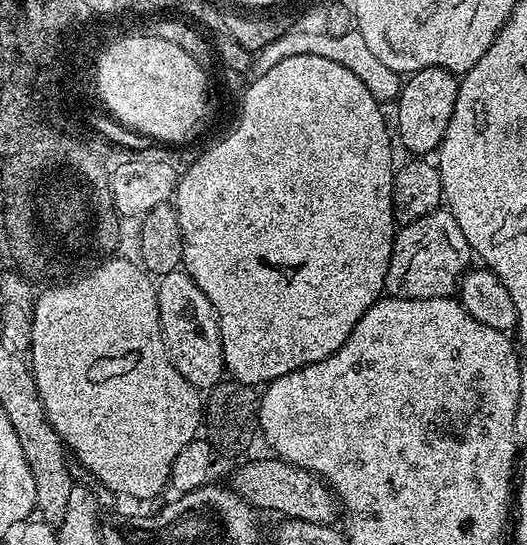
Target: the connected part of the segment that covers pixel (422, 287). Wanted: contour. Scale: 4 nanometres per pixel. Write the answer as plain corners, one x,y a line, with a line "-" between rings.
436,210
425,214
425,218
417,218
411,224
404,224
396,231
395,245
389,258
389,270
383,283
387,296
396,296
406,300
428,300
442,296
454,297
460,287
461,277
472,267
473,253
465,234
461,234
461,226
446,210

